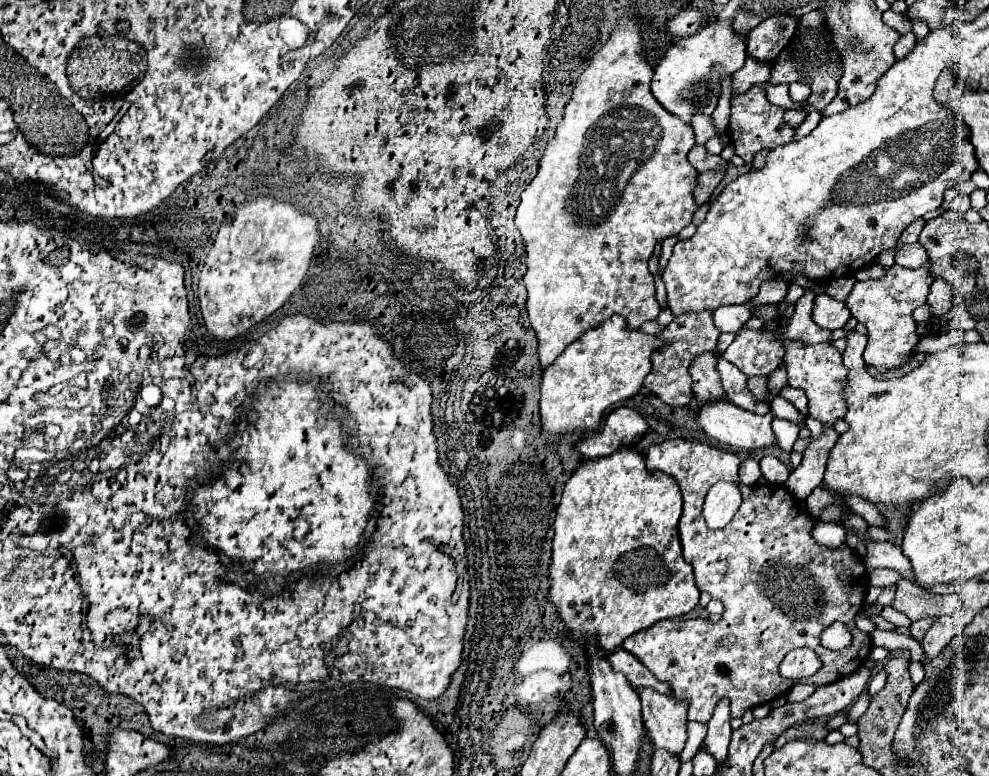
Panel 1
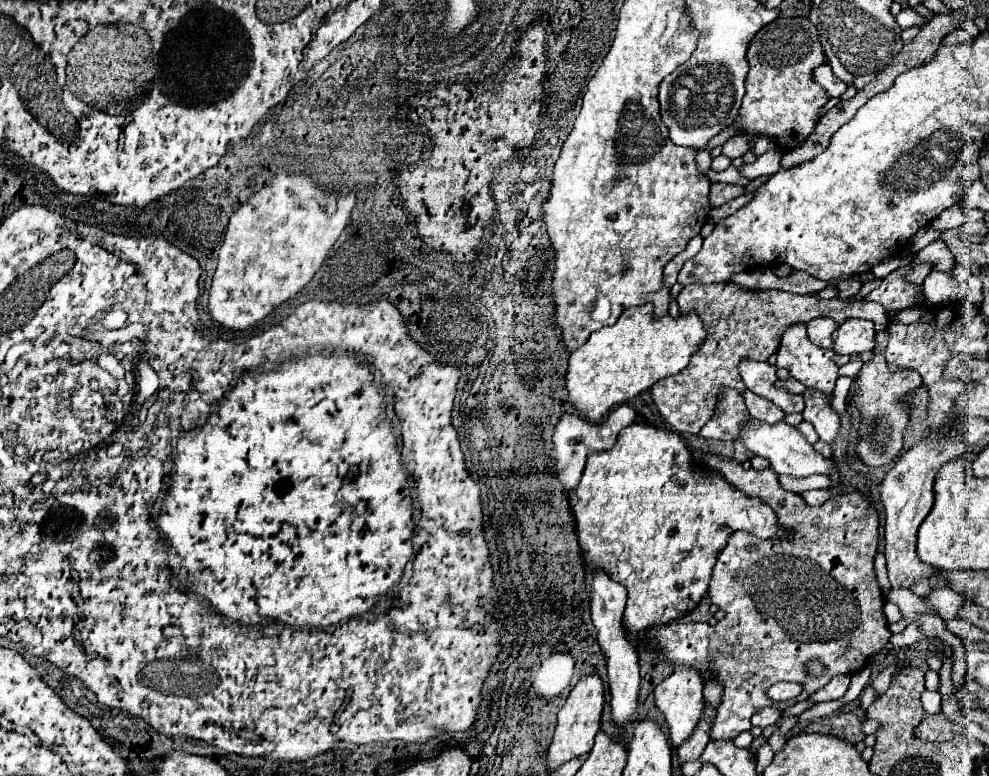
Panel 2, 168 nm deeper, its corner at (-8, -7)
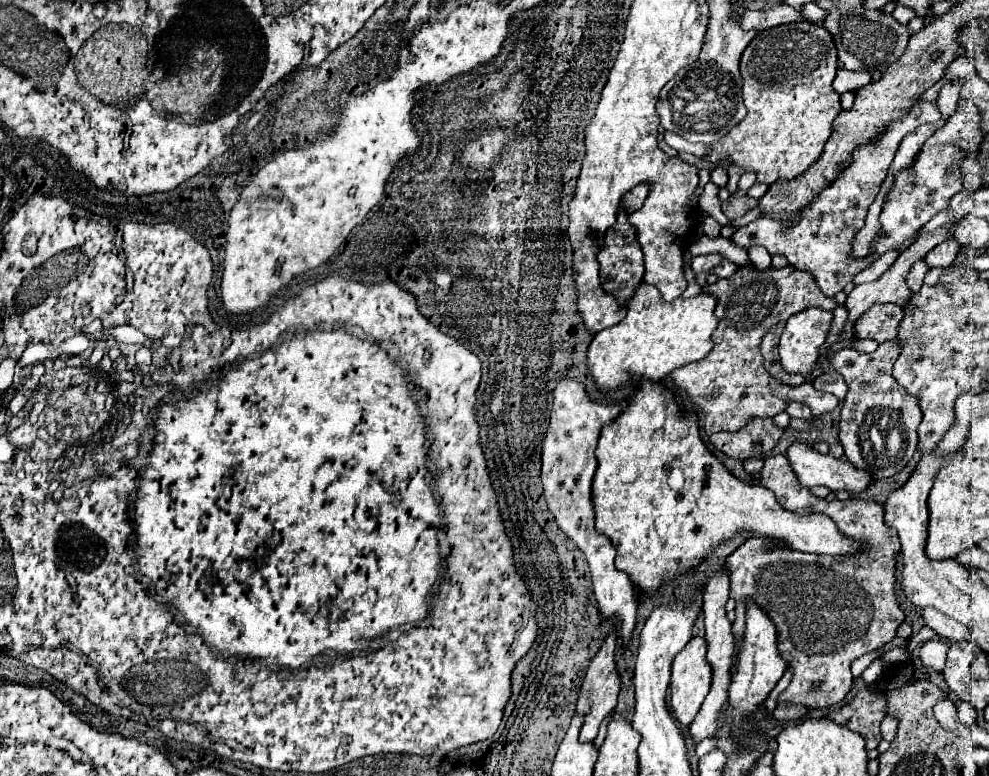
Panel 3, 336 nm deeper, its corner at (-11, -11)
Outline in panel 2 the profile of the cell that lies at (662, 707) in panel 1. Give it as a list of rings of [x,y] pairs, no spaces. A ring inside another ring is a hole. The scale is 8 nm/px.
[[[690,665],[676,667],[674,673],[654,689],[654,699],[670,727],[670,739],[678,747],[696,727],[700,709],[704,707],[702,675]]]

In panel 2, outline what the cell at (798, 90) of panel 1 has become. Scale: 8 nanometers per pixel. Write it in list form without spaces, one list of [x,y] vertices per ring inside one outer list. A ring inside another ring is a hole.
[[[780,17],[756,33],[746,57],[750,71],[746,77],[746,95],[734,121],[738,135],[764,135],[772,137],[782,151],[798,149],[814,131],[830,99],[812,81],[814,69],[826,61],[816,27],[806,17]]]

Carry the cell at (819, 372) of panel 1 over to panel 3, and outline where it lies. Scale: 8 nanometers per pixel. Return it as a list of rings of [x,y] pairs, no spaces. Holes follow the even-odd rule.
[[[813,307],[787,319],[779,341],[781,365],[787,373],[799,373],[805,379],[811,377],[819,359],[819,349],[825,343],[831,317],[833,313]]]

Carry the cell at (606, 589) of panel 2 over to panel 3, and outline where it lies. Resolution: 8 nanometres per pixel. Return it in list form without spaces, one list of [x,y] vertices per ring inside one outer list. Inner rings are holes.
[[[561,377],[553,389],[553,409],[549,415],[549,431],[543,439],[543,467],[541,467],[541,481],[545,489],[545,499],[551,513],[557,519],[559,529],[585,553],[591,577],[593,577],[593,591],[599,605],[599,613],[605,619],[615,619],[617,629],[621,633],[623,643],[631,641],[635,629],[635,613],[637,613],[637,599],[635,589],[625,573],[615,569],[615,547],[607,537],[601,537],[595,531],[595,517],[591,507],[591,479],[597,467],[597,459],[593,455],[597,447],[599,433],[609,421],[615,421],[621,413],[621,405],[611,403],[593,403],[589,401],[585,387],[569,377]]]

